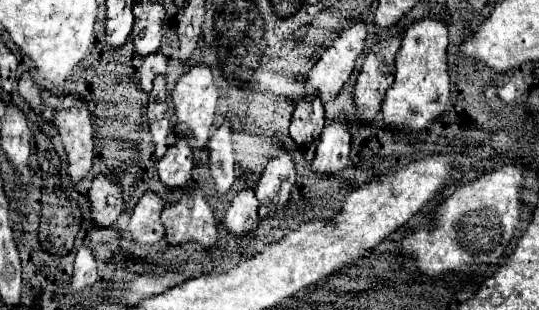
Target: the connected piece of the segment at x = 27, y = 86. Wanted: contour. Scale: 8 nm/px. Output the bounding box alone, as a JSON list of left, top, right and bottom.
[17,72,45,114]

